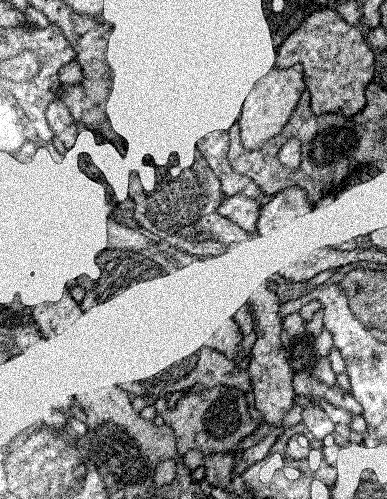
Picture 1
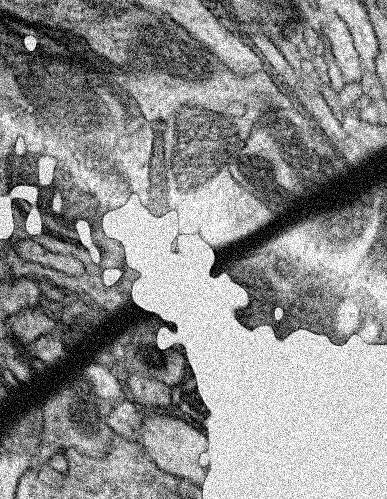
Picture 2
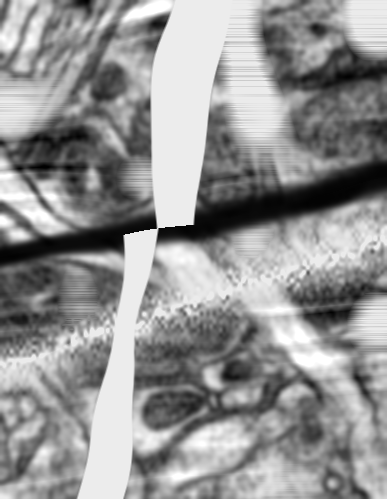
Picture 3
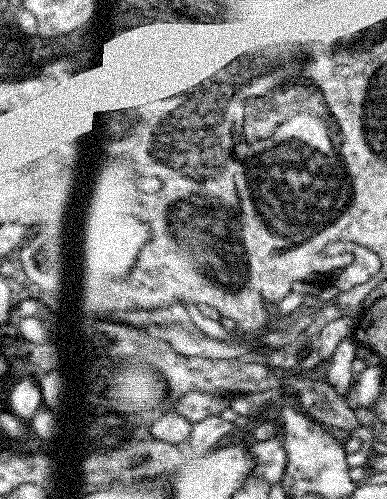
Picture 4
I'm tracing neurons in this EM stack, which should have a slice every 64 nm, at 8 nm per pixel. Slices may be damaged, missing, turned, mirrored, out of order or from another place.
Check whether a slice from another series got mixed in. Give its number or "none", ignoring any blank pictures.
1

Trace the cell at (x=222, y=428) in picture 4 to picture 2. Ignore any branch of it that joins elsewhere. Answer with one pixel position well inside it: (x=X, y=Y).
(x=151, y=396)

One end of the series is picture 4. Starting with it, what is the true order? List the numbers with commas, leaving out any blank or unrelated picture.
4, 3, 2

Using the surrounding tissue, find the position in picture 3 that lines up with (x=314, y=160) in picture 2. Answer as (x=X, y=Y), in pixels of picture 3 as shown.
(x=63, y=148)

